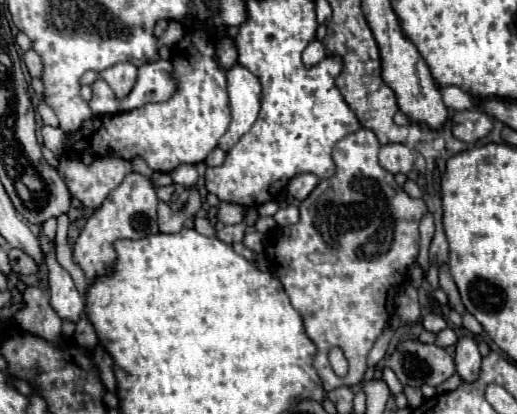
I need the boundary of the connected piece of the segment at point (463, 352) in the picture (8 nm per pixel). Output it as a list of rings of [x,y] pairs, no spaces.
[[[463,336],[463,338],[457,342],[455,366],[457,366],[457,374],[461,376],[463,382],[475,382],[475,378],[479,378],[481,354],[479,354],[479,348],[477,348],[475,338]]]

